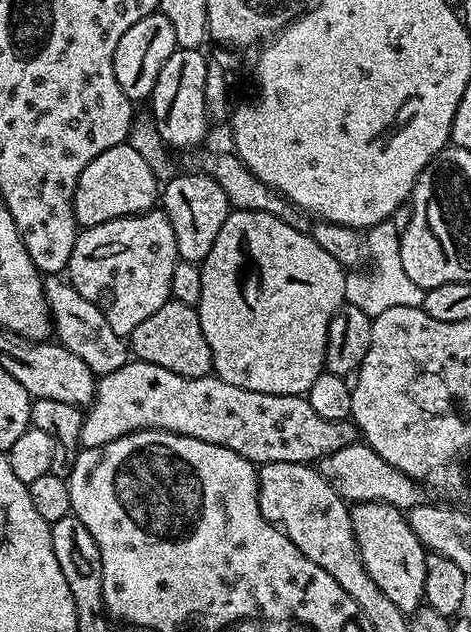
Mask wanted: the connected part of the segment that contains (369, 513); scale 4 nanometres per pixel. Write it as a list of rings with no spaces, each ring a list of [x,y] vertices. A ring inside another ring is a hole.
[[[356,502],[350,507],[353,536],[365,564],[365,572],[373,576],[373,584],[401,608],[405,615],[412,615],[425,599],[425,564],[428,551],[407,523],[404,511],[384,502]]]

